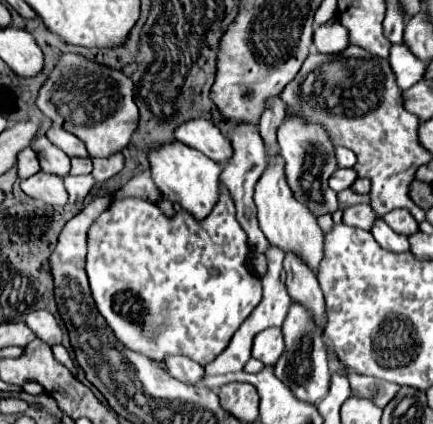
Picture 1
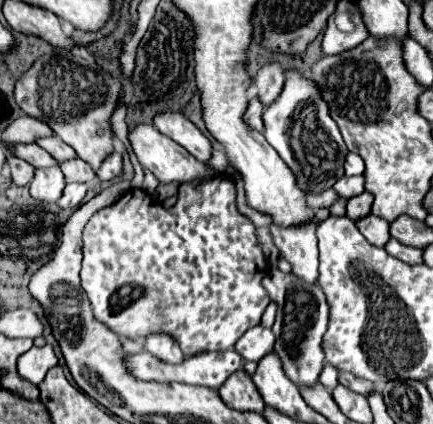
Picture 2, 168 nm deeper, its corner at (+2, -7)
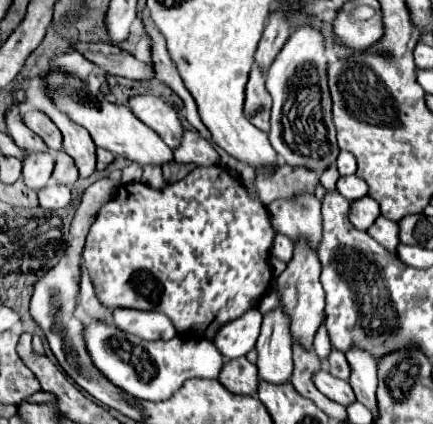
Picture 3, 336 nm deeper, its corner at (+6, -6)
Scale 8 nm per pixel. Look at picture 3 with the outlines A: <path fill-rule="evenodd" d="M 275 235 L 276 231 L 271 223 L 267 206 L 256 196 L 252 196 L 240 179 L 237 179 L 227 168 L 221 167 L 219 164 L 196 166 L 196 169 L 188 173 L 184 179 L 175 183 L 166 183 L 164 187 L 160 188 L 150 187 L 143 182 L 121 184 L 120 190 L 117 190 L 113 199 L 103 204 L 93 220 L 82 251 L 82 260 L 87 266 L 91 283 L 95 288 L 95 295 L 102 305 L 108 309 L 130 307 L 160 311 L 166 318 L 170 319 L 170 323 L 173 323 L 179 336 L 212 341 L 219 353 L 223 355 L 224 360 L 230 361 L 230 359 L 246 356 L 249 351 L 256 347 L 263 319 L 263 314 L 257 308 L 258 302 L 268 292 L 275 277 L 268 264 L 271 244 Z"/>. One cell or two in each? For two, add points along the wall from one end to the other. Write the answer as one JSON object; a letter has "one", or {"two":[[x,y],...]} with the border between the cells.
{"A":{"two":[[256,307],[250,308],[235,318],[224,322],[213,333],[212,340]]}}

